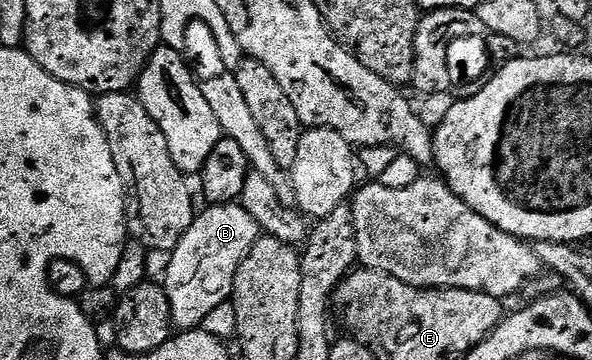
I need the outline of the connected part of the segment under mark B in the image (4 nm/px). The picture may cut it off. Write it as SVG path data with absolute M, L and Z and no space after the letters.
M238 203L210 205L195 216L192 227L188 227L180 243L169 254L170 262L166 265L164 288L172 319L179 330L201 327L216 307L231 300L236 271L259 236L256 219L252 219L252 215Z

